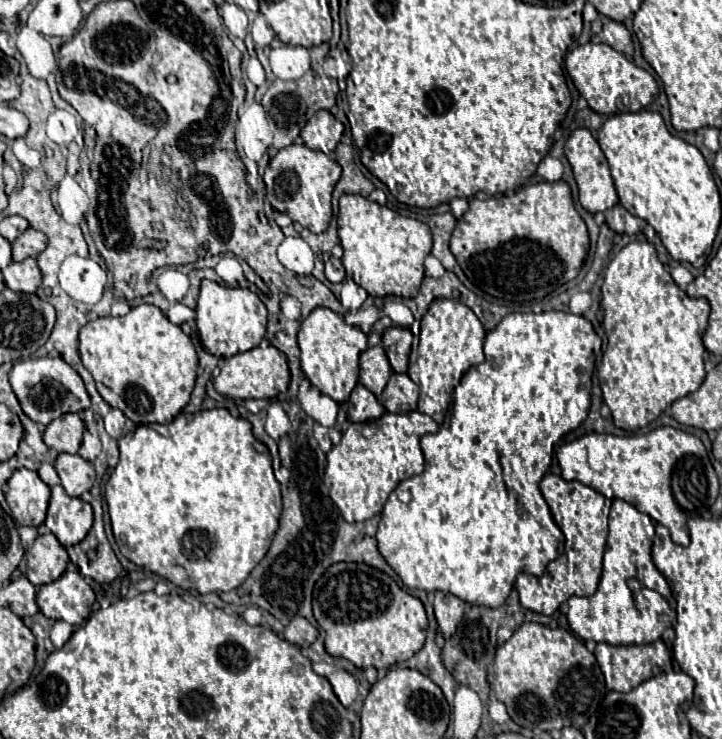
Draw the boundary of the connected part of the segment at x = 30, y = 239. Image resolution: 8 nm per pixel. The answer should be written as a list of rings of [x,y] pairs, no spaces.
[[[27,228],[13,242],[13,260],[21,262],[25,258],[37,258],[47,246],[47,236],[35,228]]]

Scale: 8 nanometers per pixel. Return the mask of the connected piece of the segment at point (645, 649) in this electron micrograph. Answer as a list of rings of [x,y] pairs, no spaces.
[[[663,640],[651,642],[651,644],[629,644],[629,646],[611,646],[611,644],[597,644],[595,648],[597,662],[605,674],[605,682],[609,690],[615,692],[629,692],[643,680],[649,680],[649,676],[657,676],[661,672],[669,672],[671,666],[671,654],[667,652]]]

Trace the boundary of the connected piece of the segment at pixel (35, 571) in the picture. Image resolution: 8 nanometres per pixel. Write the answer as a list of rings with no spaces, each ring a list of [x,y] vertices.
[[[47,532],[37,536],[35,544],[27,550],[27,578],[35,586],[49,584],[65,572],[67,562],[67,550],[51,532]]]

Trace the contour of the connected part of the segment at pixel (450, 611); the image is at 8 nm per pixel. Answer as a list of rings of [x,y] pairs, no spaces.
[[[435,592],[435,618],[439,624],[439,630],[443,632],[445,638],[449,638],[457,624],[461,622],[461,616],[465,612],[465,602],[459,600],[453,594],[443,594],[443,592]]]

